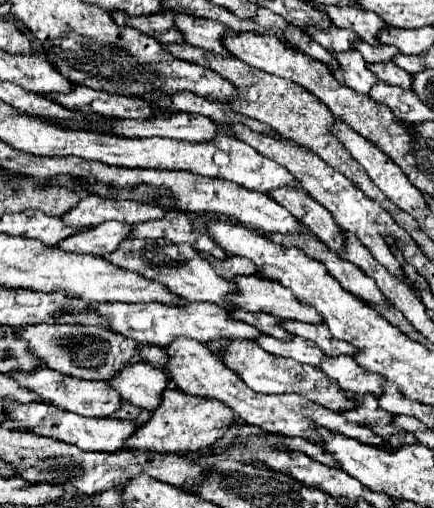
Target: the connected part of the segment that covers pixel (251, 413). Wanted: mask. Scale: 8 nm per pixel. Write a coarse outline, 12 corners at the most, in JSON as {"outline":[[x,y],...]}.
{"outline":[[177,338],[167,370],[185,394],[219,400],[265,432],[321,442],[315,426],[383,446],[297,394],[257,394],[205,344]]}

